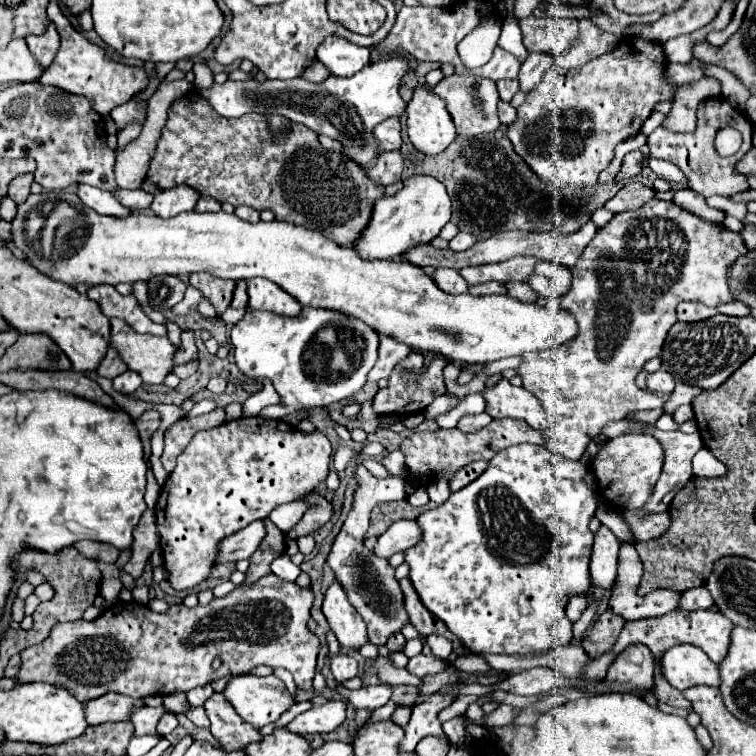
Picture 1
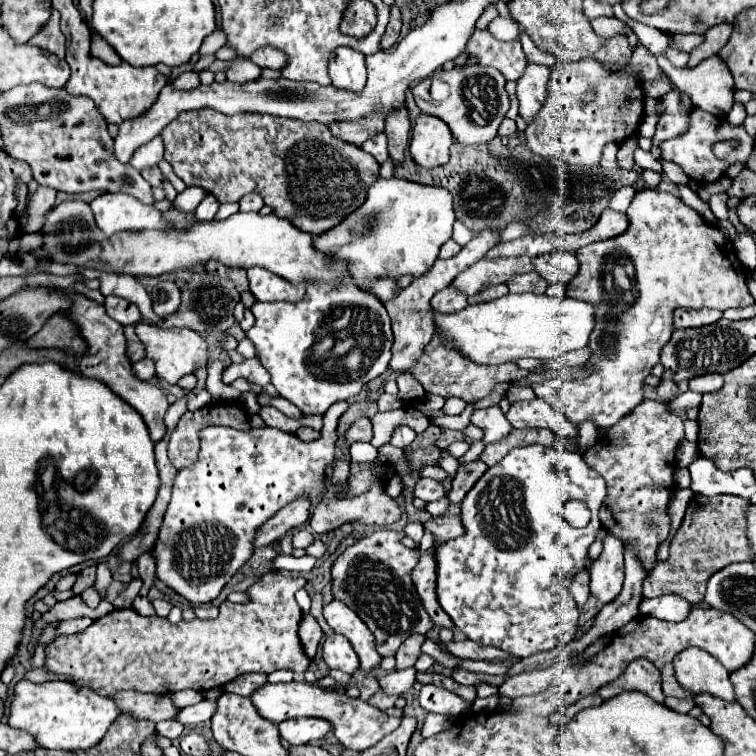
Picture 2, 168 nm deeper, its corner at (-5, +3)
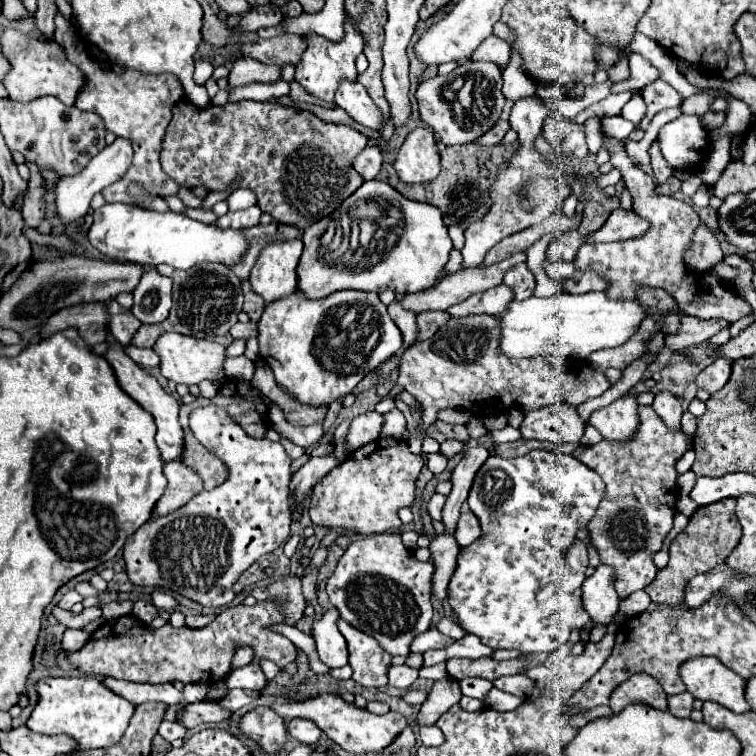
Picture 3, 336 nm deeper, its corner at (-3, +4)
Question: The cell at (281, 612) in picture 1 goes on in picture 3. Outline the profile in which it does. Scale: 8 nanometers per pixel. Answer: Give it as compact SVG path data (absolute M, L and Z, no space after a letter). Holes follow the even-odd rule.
M275 602L227 608L205 628L173 628L171 624L165 624L163 628L153 630L139 624L133 616L123 616L105 622L93 632L91 640L79 652L67 652L67 658L79 668L79 672L89 676L113 676L127 682L147 684L163 684L171 680L179 680L183 684L205 682L213 686L229 674L233 654L243 644L253 646L255 664L259 664L261 658L275 662L279 668L293 662L293 642L267 628L277 622L283 622L283 610Z

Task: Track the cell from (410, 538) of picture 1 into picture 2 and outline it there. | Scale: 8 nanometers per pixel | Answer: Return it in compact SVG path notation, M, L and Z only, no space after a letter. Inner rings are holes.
M443 515L443 517L431 517L427 523L423 523L425 531L431 531L435 541L449 541L453 537L463 535L463 525L457 515Z

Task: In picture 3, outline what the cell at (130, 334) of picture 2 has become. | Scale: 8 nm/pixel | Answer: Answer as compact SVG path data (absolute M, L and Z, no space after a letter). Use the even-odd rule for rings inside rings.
M165 264L157 266L159 274L169 276L175 282L175 302L169 312L169 318L155 326L141 326L133 336L135 346L153 348L157 338L165 332L179 332L193 338L217 338L225 336L229 328L237 322L237 314L243 306L241 280L223 264L199 264L189 270L175 270Z

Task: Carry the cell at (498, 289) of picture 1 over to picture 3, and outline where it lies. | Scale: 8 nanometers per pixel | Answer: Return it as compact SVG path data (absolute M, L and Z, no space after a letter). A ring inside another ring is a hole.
M499 284L491 290L469 296L465 302L447 308L447 312L449 312L449 316L455 316L455 318L471 316L471 314L499 316L501 312L505 312L505 308L509 306L511 300L513 300L513 290L505 284Z

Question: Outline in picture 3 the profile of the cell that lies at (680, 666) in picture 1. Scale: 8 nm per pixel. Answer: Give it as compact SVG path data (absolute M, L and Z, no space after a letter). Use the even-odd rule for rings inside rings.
M691 658L681 666L681 680L697 700L717 702L737 714L745 714L751 706L745 700L745 678L725 668L717 658Z

